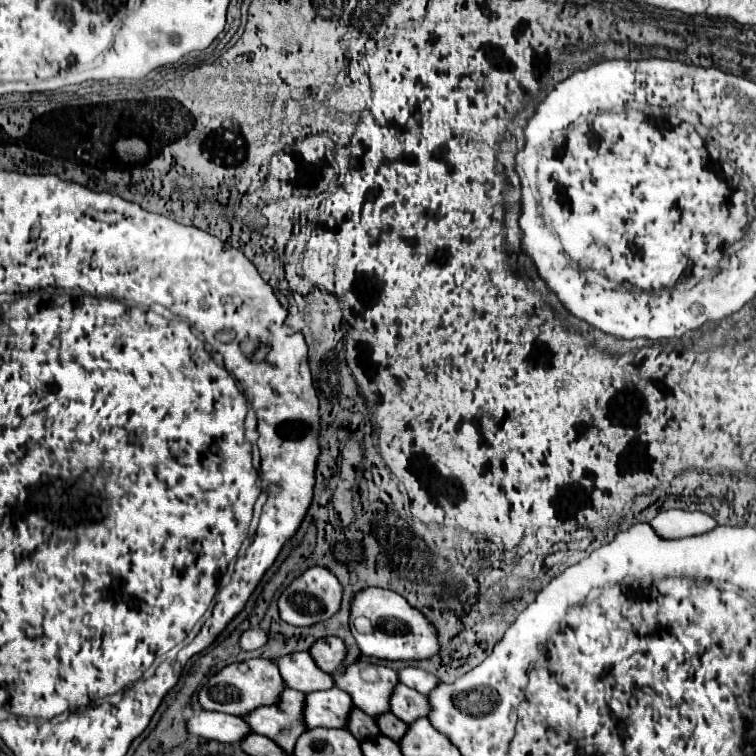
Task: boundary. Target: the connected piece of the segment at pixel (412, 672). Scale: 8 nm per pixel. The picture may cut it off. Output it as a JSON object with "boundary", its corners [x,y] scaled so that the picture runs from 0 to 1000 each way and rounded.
{"boundary":[[[536,884],[536,886],[528,886],[528,897],[530,897],[530,902],[533,902],[536,907],[541,907],[541,910],[546,910],[546,913],[562,918],[562,921],[565,921],[573,910],[578,910],[578,907],[583,905],[573,892],[562,889],[562,886],[557,886],[557,884]]]}

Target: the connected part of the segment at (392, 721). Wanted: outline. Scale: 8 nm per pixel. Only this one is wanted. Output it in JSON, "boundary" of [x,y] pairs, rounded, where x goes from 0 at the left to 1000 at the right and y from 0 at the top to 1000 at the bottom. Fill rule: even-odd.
{"boundary":[[[507,944],[499,950],[499,958],[504,963],[504,971],[528,981],[528,974],[533,974],[533,968],[538,968],[538,958],[533,952],[528,952],[522,944]]]}

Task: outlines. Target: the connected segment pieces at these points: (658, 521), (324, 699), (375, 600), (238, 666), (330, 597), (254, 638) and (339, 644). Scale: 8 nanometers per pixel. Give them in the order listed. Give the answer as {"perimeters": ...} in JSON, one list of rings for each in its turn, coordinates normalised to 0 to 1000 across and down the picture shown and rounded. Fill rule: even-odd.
{"perimeters":[[[[880,675],[880,677],[872,677],[864,688],[858,688],[858,693],[861,693],[864,704],[880,714],[940,704],[940,701],[946,701],[946,696],[951,696],[946,685],[940,685],[938,680],[925,677],[925,675],[919,675],[919,677]]],[[[448,910],[411,915],[403,929],[403,955],[409,963],[459,963],[459,942],[467,926]]],[[[485,778],[478,780],[464,802],[464,836],[483,868],[496,868],[504,873],[567,873],[581,862],[581,839],[578,831],[565,823],[565,817],[525,783],[509,778]],[[472,817],[485,817],[493,828],[491,839],[478,839],[470,831]]],[[[321,873],[308,876],[298,881],[290,892],[284,892],[271,910],[263,915],[263,929],[271,939],[298,942],[308,947],[324,947],[327,942],[335,942],[345,934],[369,931],[374,913],[380,905],[374,905],[374,897],[369,892],[369,881],[361,873]]],[[[414,749],[403,759],[390,765],[385,775],[372,786],[369,812],[385,828],[414,828],[435,820],[451,804],[451,791],[454,791],[454,775],[440,762],[440,757],[435,757],[427,749]],[[406,783],[409,783],[409,794],[406,794]]],[[[332,831],[332,833],[321,836],[319,857],[321,860],[340,860],[340,857],[348,857],[353,852],[353,847],[356,847],[356,841],[345,831]]],[[[433,841],[411,854],[411,868],[430,889],[446,889],[459,868],[459,852],[446,841]]]]}

